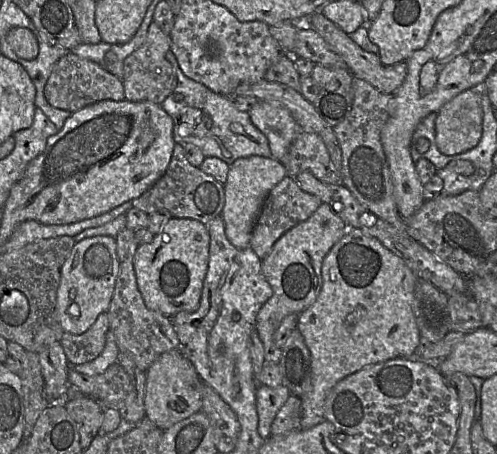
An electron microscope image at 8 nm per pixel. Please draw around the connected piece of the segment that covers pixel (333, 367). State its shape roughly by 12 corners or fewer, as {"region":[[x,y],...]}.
{"region":[[359,228],[323,259],[298,316],[311,390],[300,428],[325,420],[340,380],[410,357],[419,278]]}

